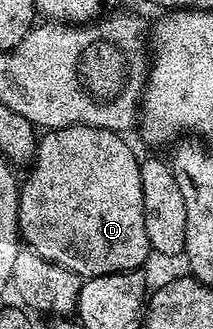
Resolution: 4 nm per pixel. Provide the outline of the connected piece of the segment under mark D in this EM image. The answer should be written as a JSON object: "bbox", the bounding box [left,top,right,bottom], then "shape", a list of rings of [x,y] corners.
{"bbox":[18,125,152,278],"shape":[[[73,125],[63,129],[51,129],[41,134],[38,150],[34,152],[34,159],[29,166],[26,181],[21,182],[18,195],[18,231],[25,248],[36,251],[40,259],[48,259],[60,267],[68,267],[80,278],[99,277],[123,273],[129,269],[142,269],[146,256],[151,256],[152,250],[148,243],[148,231],[144,231],[144,191],[140,191],[140,157],[134,154],[132,146],[126,142],[127,138],[120,133],[113,133],[111,129],[88,127],[87,125]]]}

